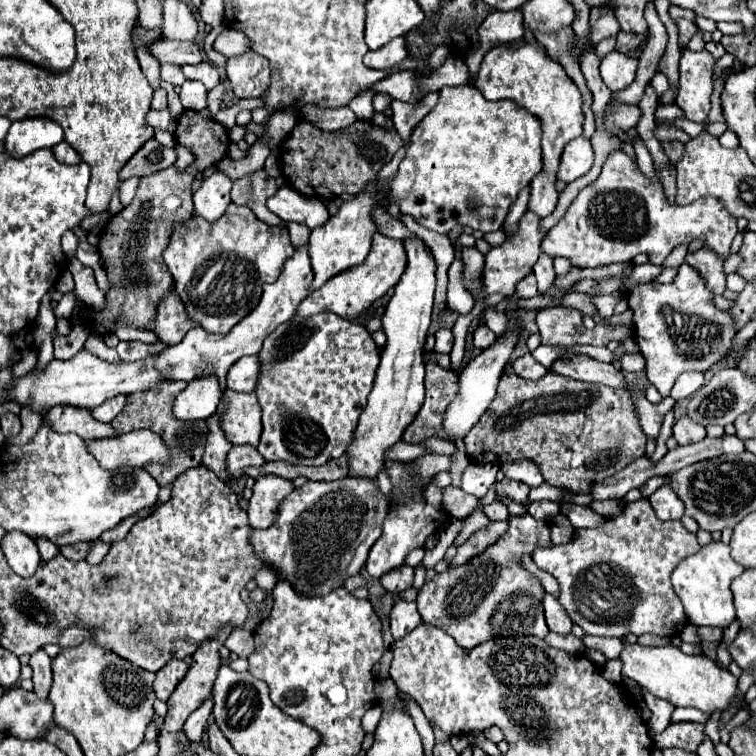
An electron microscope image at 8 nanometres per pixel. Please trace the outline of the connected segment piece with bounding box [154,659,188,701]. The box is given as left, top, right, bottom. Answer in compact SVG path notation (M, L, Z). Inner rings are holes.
M170 661L166 663L166 667L162 667L162 671L156 673L156 679L154 679L154 691L156 691L156 697L160 701L168 701L170 693L176 689L176 685L182 681L182 677L186 675L188 671L188 665L184 661Z

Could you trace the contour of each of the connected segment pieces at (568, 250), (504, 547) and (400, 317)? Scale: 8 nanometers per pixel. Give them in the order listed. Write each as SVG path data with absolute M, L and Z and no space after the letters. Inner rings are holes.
M618 149L608 155L600 177L576 195L568 213L548 231L542 241L542 251L546 255L562 255L574 267L624 263L640 253L650 255L650 263L662 265L678 245L688 245L692 239L702 239L706 249L728 257L736 233L738 225L734 215L718 205L714 197L698 199L686 207L672 205L660 179L648 179L638 169L638 163Z
M528 513L522 517L510 517L506 535L502 535L502 539L490 549L468 559L466 579L440 581L434 577L420 589L416 603L422 621L444 629L462 649L468 651L498 637L536 635L544 639L548 635L542 609L544 589L542 583L522 567L522 555L532 555L538 547L552 547L550 525L546 521L536 521ZM454 587L456 593L452 593Z
M404 239L404 249L408 255L408 265L402 279L396 285L394 297L388 301L382 315L382 327L386 331L386 347L380 357L380 367L376 371L374 389L368 397L366 411L362 411L354 439L346 449L350 459L352 477L374 479L386 459L386 451L402 439L404 429L414 421L424 403L424 363L422 345L426 341L426 331L432 321L434 289L436 289L436 263L428 253L422 239Z

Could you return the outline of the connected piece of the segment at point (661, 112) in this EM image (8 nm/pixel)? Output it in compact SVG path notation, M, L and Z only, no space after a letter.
M672 103L672 105L660 105L658 109L656 109L656 119L682 119L684 115L682 115L682 109L680 107L676 107L676 103Z

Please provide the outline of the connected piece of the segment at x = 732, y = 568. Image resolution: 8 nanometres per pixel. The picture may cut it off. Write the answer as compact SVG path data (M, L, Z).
M712 541L710 545L702 547L696 555L684 559L672 573L672 585L684 605L688 623L720 627L720 629L728 627L736 619L730 583L742 571L744 571L744 567L730 557L730 545L726 545L722 541L718 541L718 543Z

